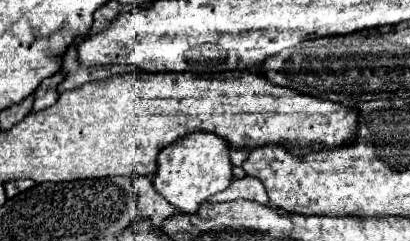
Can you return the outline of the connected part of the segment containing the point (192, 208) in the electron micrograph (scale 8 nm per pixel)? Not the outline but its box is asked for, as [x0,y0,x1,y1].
[154,132,232,214]

